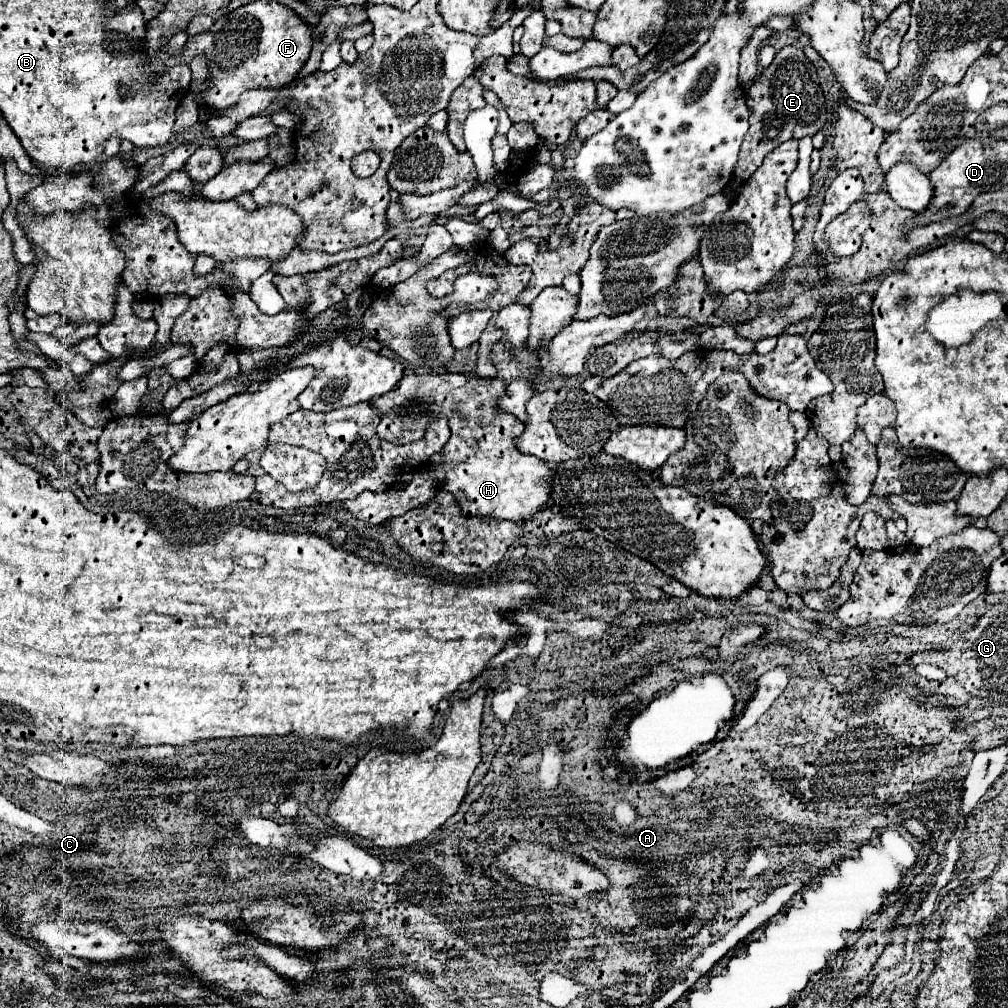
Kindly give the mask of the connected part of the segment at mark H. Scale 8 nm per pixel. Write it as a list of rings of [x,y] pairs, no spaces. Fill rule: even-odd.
[[[443,373],[443,375],[405,375],[387,395],[381,395],[371,401],[371,405],[379,411],[381,423],[377,427],[377,435],[383,441],[409,441],[421,439],[425,427],[437,417],[447,417],[451,423],[451,439],[447,441],[441,453],[435,453],[426,463],[426,470],[437,473],[439,481],[449,483],[443,485],[451,491],[461,507],[465,517],[489,517],[489,519],[509,519],[515,523],[523,523],[533,519],[549,501],[551,501],[551,483],[555,471],[547,467],[541,459],[531,455],[523,455],[515,447],[515,439],[523,433],[523,423],[513,419],[513,415],[499,411],[499,399],[505,395],[505,385],[501,379],[479,379],[465,373]]]

